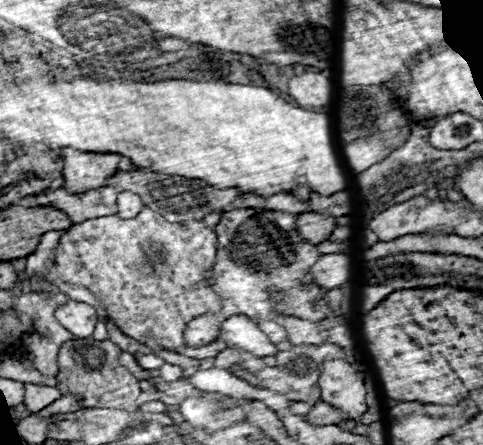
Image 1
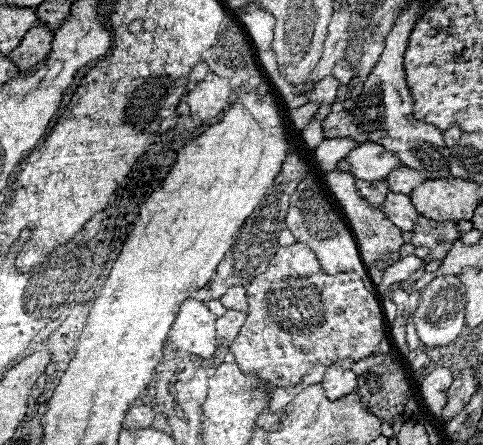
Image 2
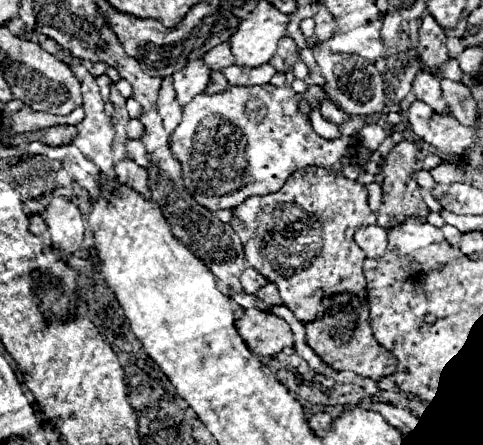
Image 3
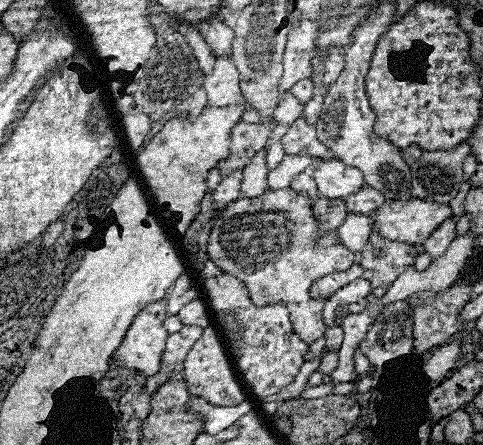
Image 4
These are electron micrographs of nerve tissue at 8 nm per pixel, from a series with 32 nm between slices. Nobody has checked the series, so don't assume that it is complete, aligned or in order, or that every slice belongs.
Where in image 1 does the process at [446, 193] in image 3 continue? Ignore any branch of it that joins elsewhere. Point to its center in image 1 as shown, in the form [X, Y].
[31, 428]

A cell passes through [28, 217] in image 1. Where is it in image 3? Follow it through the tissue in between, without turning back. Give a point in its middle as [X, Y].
[343, 337]

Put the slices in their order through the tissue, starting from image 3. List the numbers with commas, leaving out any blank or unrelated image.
3, 2, 4, 1

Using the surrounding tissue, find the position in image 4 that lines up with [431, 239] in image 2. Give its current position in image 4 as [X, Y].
[383, 261]

